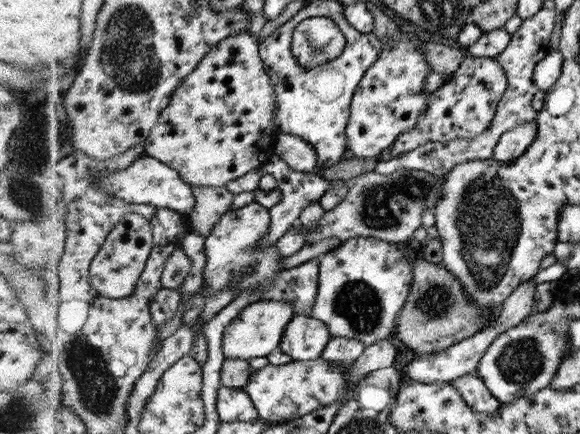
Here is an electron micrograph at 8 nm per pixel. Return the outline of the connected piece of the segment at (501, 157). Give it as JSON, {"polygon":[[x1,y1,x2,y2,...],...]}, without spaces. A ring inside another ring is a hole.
{"polygon":[[527,121,506,131,495,147,494,160,501,164,508,164,522,156,528,147,534,143,538,135,537,123]]}

